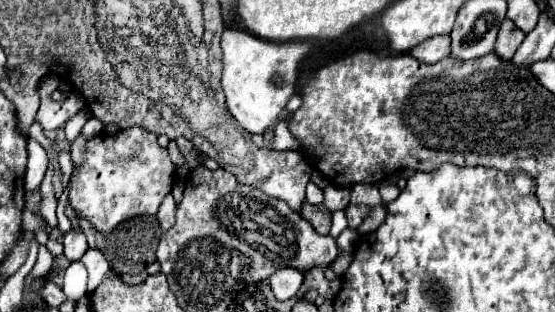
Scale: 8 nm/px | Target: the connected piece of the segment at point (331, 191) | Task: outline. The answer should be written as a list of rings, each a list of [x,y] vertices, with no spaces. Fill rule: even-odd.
[[[330,184],[324,189],[323,204],[328,211],[340,211],[346,207],[346,201],[343,201],[343,187]]]

